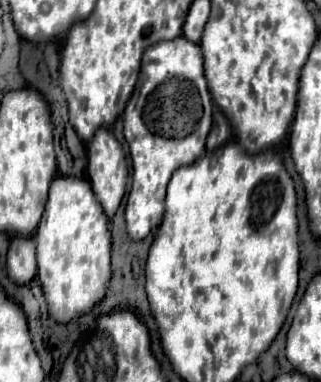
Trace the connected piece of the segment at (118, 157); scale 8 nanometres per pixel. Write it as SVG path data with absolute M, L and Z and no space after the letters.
M99 128L87 142L87 176L93 192L111 218L127 188L127 160L109 128Z

